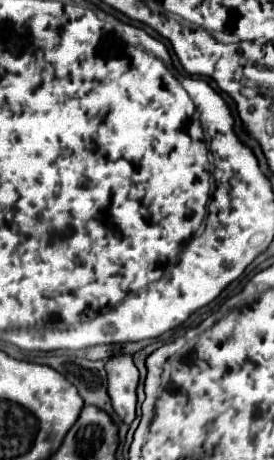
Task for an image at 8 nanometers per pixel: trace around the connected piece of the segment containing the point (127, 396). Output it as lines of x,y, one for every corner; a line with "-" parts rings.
119,355
107,361
107,391
111,397
111,405
115,413
121,417
125,425
131,425
135,419
135,407
137,407
137,381
139,371
133,365
131,355

